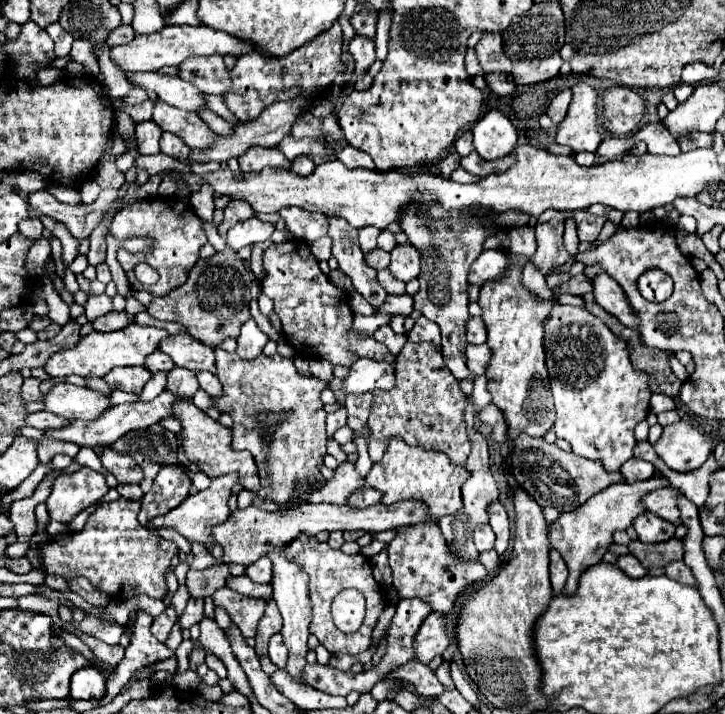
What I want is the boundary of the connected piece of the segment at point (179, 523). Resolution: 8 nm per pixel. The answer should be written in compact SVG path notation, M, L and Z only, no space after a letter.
M225 474L225 476L219 476L219 478L213 478L211 480L211 486L205 488L205 490L199 490L197 494L193 496L187 496L175 510L171 510L167 516L157 516L155 520L151 520L149 524L145 524L147 530L161 530L161 528L171 528L175 530L177 534L181 534L183 538L187 538L191 544L197 542L201 546L205 546L209 550L209 554L213 558L219 558L223 554L221 546L211 546L211 528L215 524L221 524L227 520L227 516L231 514L229 508L227 508L227 500L231 496L231 488L237 484L237 474Z

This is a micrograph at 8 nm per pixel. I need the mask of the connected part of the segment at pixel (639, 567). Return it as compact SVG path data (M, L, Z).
M633 554L619 556L617 566L619 566L627 576L631 576L631 578L643 578L643 576L647 576L647 572L649 572Z

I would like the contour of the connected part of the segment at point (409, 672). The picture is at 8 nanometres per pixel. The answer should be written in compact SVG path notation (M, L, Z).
M415 659L391 672L383 680L394 680L396 678L411 682L421 696L441 696L445 692L443 684L429 670L429 666L417 662Z

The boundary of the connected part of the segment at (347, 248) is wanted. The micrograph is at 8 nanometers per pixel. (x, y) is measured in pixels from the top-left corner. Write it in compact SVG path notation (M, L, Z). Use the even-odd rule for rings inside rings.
M329 218L329 236L333 238L333 256L339 260L339 268L353 280L353 286L371 304L383 304L385 292L377 284L377 272L363 262L363 252L355 240L357 230L339 218Z

